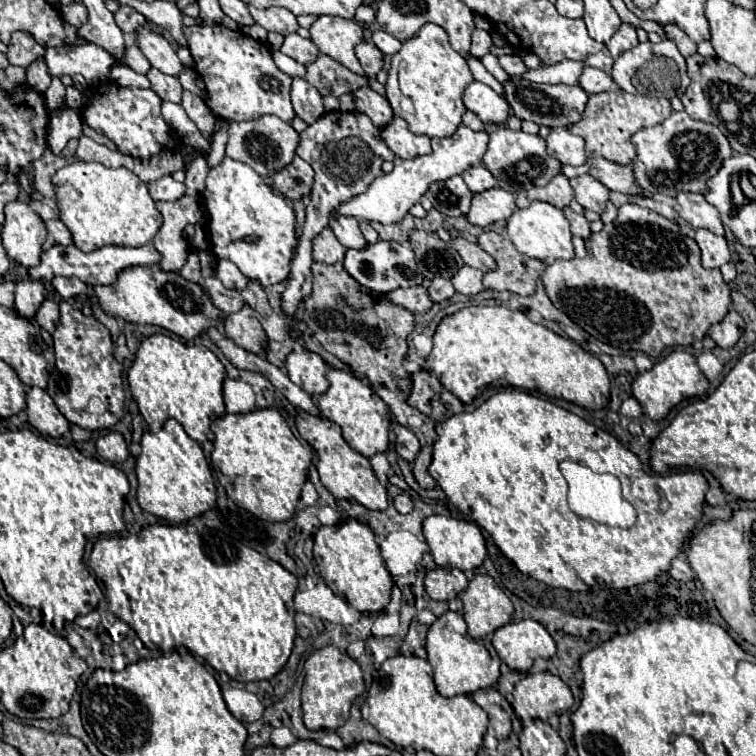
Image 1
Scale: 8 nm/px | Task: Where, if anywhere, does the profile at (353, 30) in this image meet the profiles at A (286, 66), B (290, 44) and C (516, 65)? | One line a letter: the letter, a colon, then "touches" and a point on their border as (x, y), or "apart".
A: apart
B: touches (315, 44)
C: apart

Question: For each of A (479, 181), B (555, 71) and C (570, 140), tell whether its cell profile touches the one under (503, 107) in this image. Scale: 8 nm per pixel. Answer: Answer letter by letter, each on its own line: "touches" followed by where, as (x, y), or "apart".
A: apart
B: apart
C: apart

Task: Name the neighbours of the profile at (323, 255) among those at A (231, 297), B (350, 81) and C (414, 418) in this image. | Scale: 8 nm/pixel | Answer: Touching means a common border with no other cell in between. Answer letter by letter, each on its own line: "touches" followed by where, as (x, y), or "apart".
A: apart
B: apart
C: touches (326, 263)

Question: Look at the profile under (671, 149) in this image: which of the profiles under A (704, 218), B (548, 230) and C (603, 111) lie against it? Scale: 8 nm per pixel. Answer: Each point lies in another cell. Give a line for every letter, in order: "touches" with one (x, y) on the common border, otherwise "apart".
A: touches (687, 192)
B: apart
C: touches (643, 128)

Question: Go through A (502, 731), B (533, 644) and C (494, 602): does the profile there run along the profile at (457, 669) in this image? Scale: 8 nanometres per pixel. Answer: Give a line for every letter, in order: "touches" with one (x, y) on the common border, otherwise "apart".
A: touches (482, 688)
B: touches (500, 658)
C: touches (467, 629)

